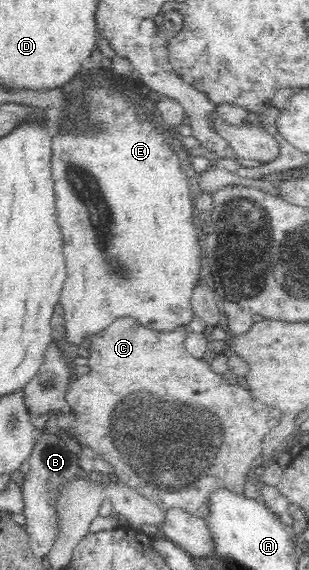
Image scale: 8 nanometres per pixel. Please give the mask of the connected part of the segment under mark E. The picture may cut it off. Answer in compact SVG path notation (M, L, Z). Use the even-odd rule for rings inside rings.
M85 87L81 90L83 90L83 102L86 105L87 123L91 126L97 125L97 127L91 131L86 131L86 133L77 127L73 131L61 127L52 136L52 160L50 161L56 192L56 215L64 239L63 253L67 272L67 279L64 281L59 300L60 306L64 309L64 329L66 329L64 331L64 341L68 341L70 345L80 346L85 339L90 339L91 335L95 335L95 333L103 332L103 329L107 329L113 321L117 321L119 317L125 317L125 315L137 319L143 327L157 332L175 331L175 329L184 326L188 328L188 324L195 318L191 297L193 289L197 287L197 281L201 279L199 273L201 273L203 248L198 242L197 231L193 225L194 199L192 193L189 192L187 177L183 174L179 164L183 154L176 143L172 145L167 143L169 134L158 117L154 115L147 118L147 115L138 109L137 105L131 102L123 92L103 87ZM105 265L115 265L115 273L107 275Z

